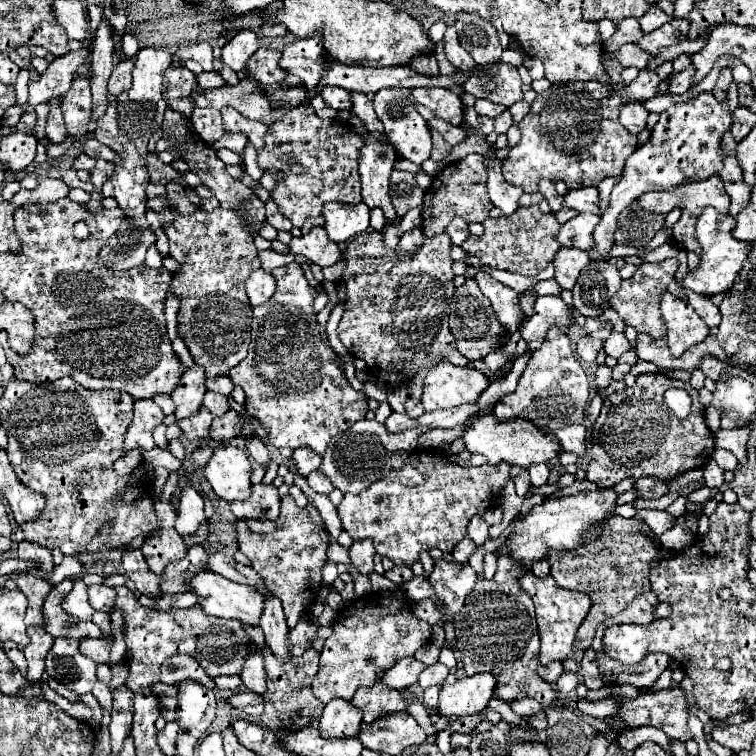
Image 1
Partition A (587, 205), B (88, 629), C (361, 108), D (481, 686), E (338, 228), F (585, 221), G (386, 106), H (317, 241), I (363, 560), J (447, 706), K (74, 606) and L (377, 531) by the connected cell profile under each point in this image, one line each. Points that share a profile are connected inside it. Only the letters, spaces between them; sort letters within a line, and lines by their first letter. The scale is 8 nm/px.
A
B
C
D J
E
F
G
H
I
K
L

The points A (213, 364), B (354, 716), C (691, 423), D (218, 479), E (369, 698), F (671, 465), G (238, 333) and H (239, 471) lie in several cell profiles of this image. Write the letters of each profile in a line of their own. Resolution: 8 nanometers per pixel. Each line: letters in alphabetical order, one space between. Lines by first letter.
A G
B
C F
D H
E

